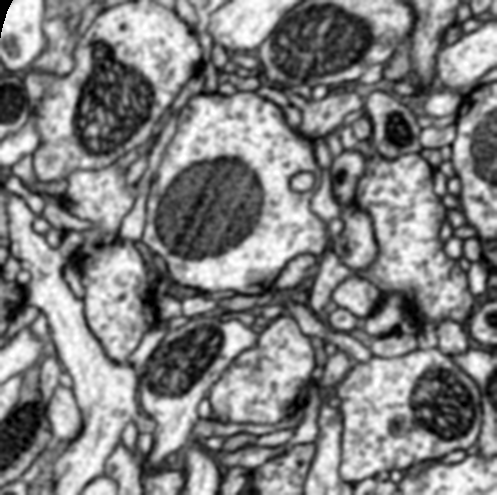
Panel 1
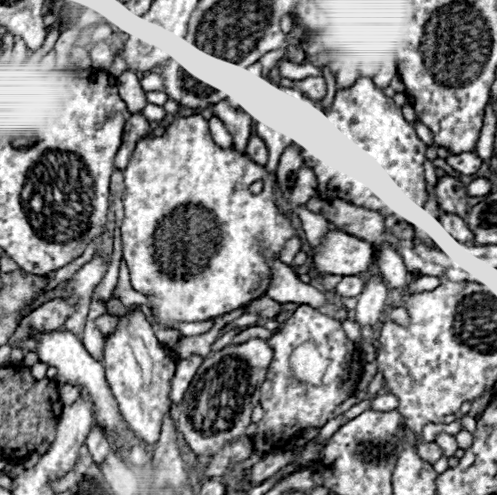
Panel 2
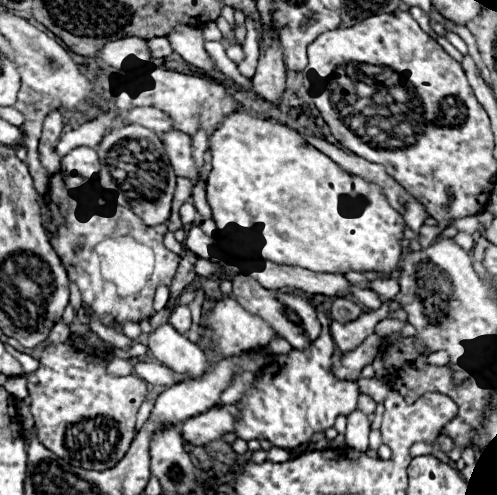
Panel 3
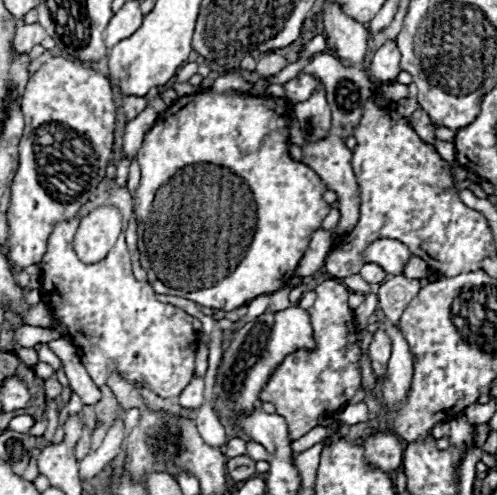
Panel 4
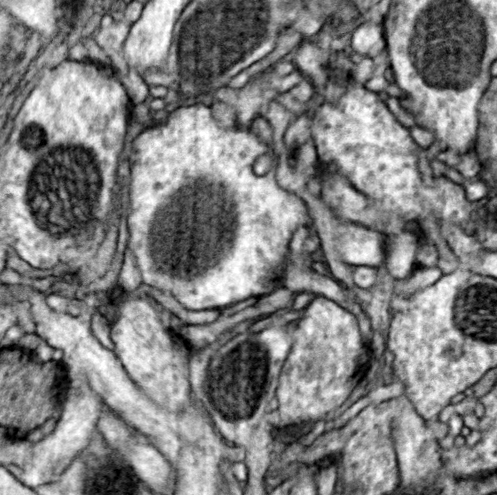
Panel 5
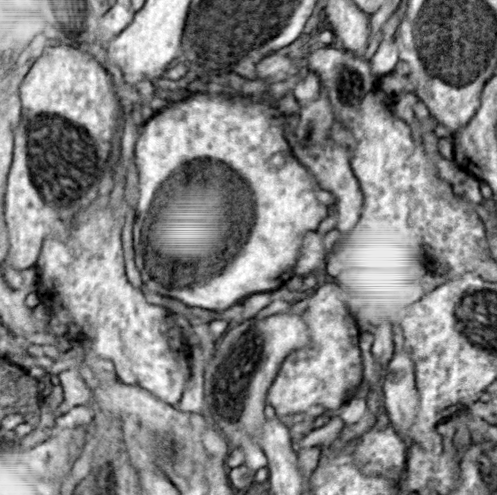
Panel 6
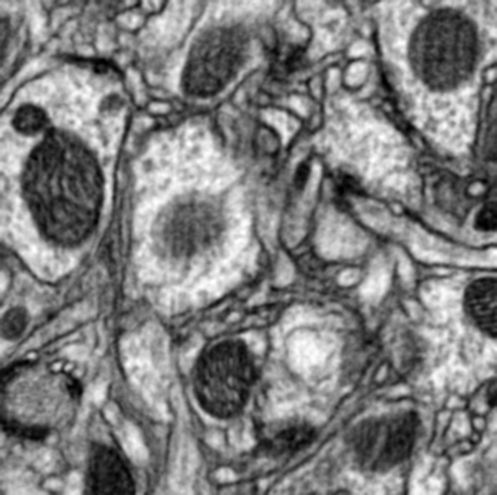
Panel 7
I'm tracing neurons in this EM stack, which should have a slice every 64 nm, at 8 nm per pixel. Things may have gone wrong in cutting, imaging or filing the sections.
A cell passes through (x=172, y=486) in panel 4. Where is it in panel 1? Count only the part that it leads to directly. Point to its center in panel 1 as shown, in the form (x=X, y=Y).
(x=64, y=413)

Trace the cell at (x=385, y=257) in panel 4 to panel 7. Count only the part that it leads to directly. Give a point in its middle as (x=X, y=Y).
(x=338, y=238)

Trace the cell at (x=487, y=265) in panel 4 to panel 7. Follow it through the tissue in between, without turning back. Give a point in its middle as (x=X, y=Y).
(x=448, y=224)

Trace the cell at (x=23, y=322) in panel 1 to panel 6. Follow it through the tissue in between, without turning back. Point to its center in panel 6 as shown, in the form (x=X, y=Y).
(x=77, y=394)

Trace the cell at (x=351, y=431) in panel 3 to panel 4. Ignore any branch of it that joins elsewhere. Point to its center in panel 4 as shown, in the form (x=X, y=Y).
(x=386, y=67)

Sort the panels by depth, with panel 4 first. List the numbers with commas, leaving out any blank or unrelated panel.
4, 6, 1, 5, 2, 7, 3

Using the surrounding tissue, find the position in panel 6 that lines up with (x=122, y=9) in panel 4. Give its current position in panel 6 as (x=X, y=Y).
(x=117, y=3)

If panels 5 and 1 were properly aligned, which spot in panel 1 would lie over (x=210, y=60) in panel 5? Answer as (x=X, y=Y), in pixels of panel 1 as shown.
(x=299, y=63)

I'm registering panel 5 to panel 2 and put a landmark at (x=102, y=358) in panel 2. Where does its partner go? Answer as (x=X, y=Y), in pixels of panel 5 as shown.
(x=110, y=343)

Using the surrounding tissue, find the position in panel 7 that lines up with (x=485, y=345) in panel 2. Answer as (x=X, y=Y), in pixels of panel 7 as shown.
(x=496, y=329)

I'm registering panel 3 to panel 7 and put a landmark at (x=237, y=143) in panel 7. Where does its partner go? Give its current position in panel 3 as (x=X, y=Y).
(x=356, y=286)

